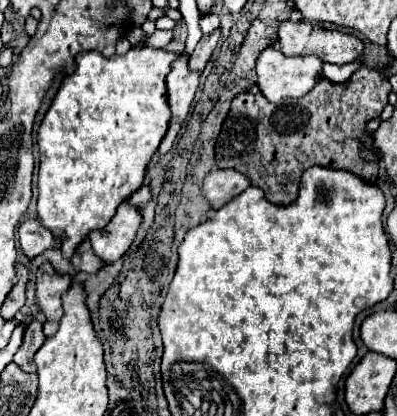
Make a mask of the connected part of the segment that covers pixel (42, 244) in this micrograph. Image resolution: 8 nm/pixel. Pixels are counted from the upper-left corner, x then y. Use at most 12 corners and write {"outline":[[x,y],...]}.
{"outline":[[38,217],[18,227],[22,253],[34,259],[56,247],[54,237]]}

